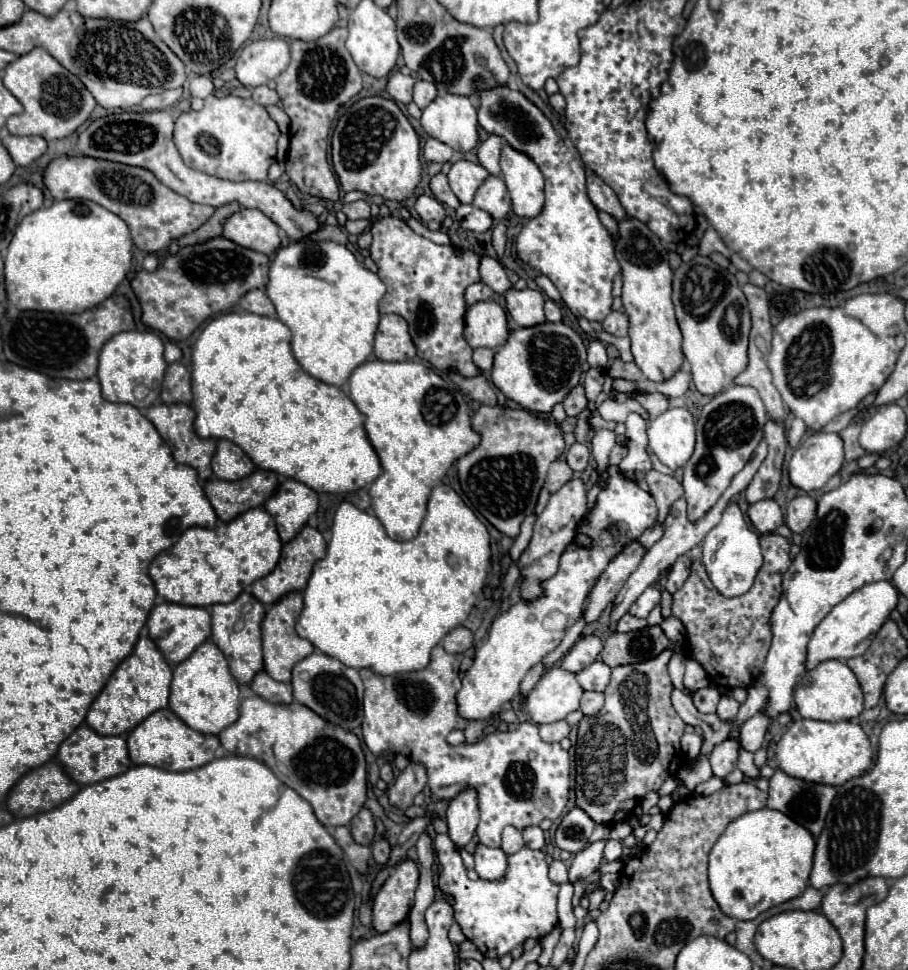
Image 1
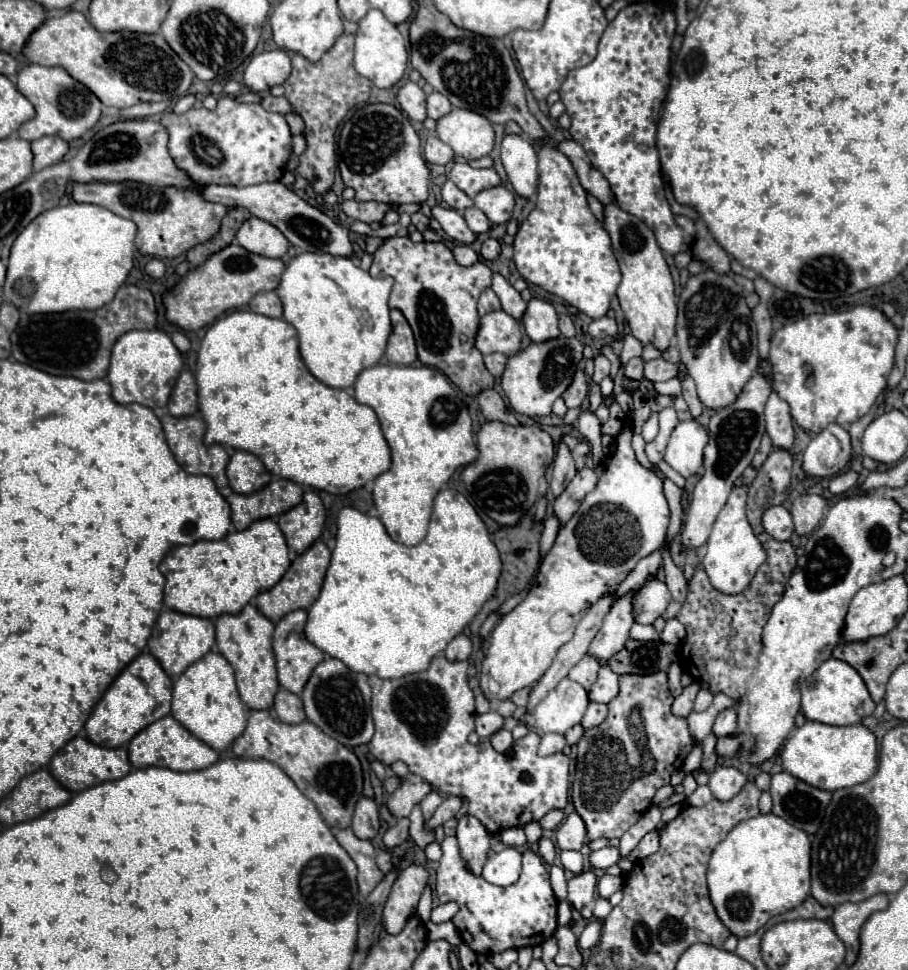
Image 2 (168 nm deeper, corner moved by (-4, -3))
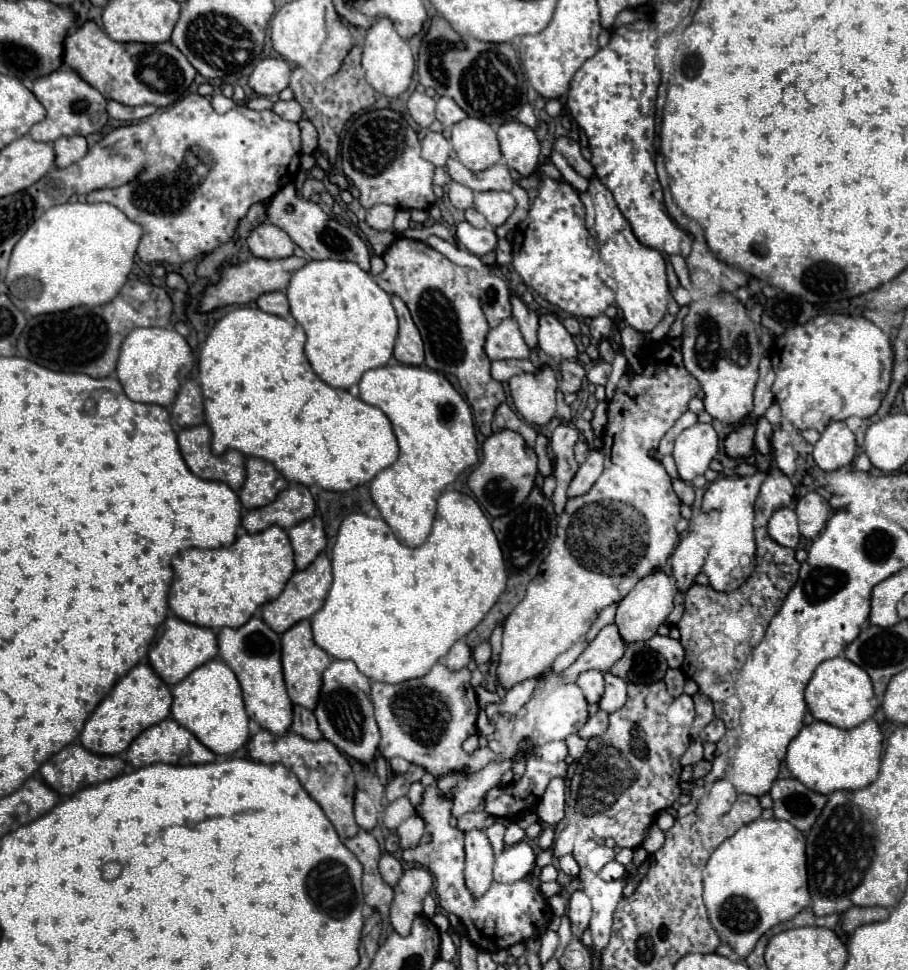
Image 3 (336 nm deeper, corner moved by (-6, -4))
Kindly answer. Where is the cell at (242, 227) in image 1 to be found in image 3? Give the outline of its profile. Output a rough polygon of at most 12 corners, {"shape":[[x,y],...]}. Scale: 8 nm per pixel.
{"shape":[[265,222],[247,238],[253,256],[289,258],[295,244]]}

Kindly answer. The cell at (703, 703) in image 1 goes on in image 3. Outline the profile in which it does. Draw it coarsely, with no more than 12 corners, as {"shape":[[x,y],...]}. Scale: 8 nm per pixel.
{"shape":[[701,692],[693,694],[697,716],[703,724],[715,718],[711,700]]}

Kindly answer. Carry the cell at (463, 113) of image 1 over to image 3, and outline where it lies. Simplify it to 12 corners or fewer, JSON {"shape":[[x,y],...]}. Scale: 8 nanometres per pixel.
{"shape":[[479,118],[451,126],[451,146],[469,170],[501,160],[497,132]]}

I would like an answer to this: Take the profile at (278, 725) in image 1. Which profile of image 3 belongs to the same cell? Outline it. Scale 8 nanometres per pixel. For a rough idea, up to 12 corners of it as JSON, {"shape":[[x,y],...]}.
{"shape":[[261,730],[247,750],[281,762],[341,840],[359,832],[355,776],[325,738]]}

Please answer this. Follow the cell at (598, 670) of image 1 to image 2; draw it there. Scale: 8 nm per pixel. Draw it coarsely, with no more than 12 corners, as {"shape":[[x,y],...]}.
{"shape":[[599,669],[589,699],[607,705],[619,693],[617,675]]}

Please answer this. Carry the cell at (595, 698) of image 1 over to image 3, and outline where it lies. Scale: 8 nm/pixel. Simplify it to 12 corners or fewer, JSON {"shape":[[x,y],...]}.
{"shape":[[597,710],[589,716],[579,736],[589,740],[603,734],[609,714]]}

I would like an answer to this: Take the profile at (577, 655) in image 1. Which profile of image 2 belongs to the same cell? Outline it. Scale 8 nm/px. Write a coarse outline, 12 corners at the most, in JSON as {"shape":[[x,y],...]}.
{"shape":[[585,655],[571,671],[569,679],[587,691],[597,679],[601,663]]}

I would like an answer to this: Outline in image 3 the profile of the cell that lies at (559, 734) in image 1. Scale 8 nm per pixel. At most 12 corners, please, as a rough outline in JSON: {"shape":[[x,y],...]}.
{"shape":[[547,742],[539,756],[553,764],[567,756],[565,742]]}

